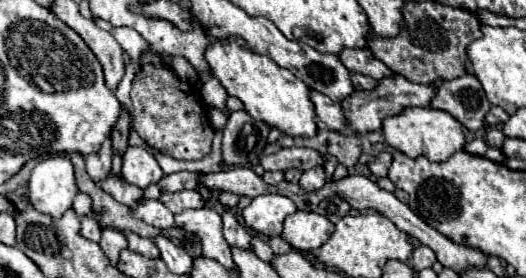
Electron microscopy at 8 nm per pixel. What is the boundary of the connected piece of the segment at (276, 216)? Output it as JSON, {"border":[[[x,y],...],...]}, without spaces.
{"border":[[[282,194],[256,196],[250,206],[242,210],[242,218],[248,228],[264,236],[280,236],[284,218],[294,214],[298,208],[292,200]]]}

